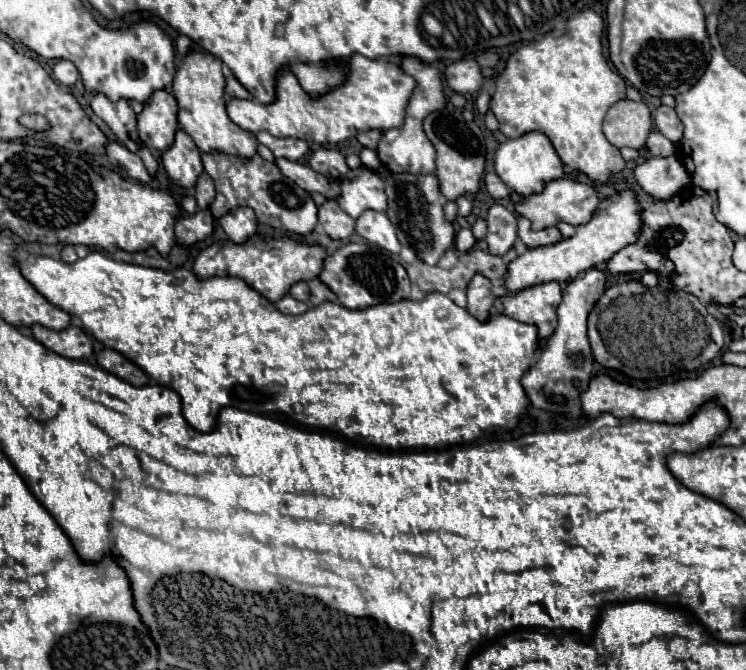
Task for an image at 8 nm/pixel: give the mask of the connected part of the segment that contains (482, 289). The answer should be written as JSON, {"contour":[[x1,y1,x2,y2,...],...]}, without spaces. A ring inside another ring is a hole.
{"contour":[[476,274,474,278,480,278,478,284,476,280,470,280,466,292,468,292,468,312,480,320,486,320,488,314,490,314,490,308,492,308,492,302,494,302,494,294,490,290,490,280,484,278,482,274]]}

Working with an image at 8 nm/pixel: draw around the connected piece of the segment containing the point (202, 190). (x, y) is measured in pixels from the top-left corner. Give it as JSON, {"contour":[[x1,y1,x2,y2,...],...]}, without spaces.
{"contour":[[202,172,202,174,198,176,198,182,196,182,194,190,196,190,198,208,208,208,208,204,212,202,212,198,214,198,214,194,216,194,214,180,212,180,212,178,210,178,206,172]]}

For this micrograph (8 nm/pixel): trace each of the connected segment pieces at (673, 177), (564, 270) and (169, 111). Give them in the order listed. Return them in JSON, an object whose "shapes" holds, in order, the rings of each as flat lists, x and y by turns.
{"shapes":[[[678,156,670,158,648,158,634,168,636,182,654,198,668,198,684,186,690,186,690,176]],[[624,190,614,196,608,196,600,202,600,208,592,216,588,224,580,224,576,228,576,234,570,238,564,238,556,244,550,246,538,246,538,248,528,248,522,256,508,266,508,290,518,292,528,286,536,286,542,282,566,282,582,274,584,270,598,266,602,262,608,262,618,250,622,250,626,244,636,242,640,236,640,230,644,226,642,220,642,208,636,198,636,192]],[[154,90,142,112,136,116,138,136,142,144,154,150,166,150,178,128,176,98,168,90]]]}

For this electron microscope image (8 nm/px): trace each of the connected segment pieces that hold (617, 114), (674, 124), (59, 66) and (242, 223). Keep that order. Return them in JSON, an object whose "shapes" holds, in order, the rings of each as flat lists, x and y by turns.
{"shapes":[[[618,100,604,118,604,134,616,146,642,148,652,130,652,116,644,102]],[[658,106,658,110,654,112,654,124,656,124,656,128,666,136,666,138,670,138,672,142,680,142,682,140,682,122,680,122,680,118,676,116,676,112,674,112,674,108,670,108,670,106]],[[58,60,52,72,54,72,54,78,64,86,74,86,74,82,78,80,78,68,70,60]],[[238,206,236,210,224,214,220,224,232,242,244,242,256,232,256,214,248,206]]]}

